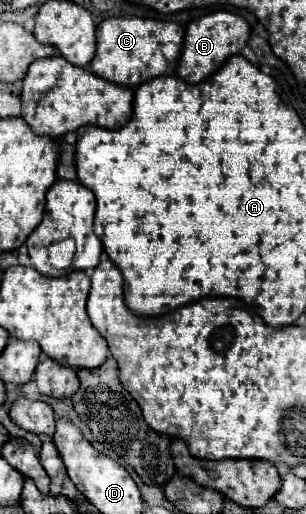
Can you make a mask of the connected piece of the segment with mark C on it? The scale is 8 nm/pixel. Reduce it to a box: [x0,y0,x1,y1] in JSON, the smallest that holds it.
[89,17,183,89]

